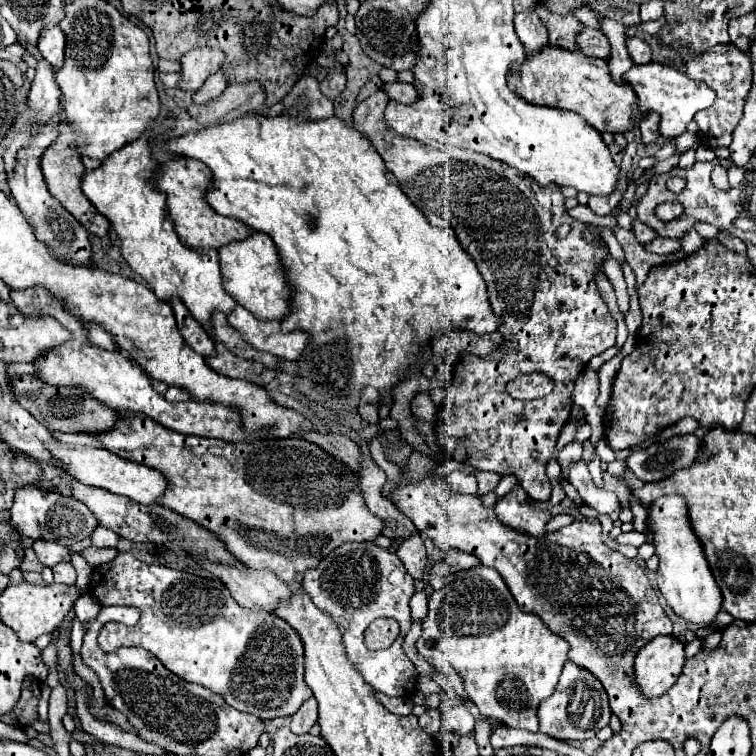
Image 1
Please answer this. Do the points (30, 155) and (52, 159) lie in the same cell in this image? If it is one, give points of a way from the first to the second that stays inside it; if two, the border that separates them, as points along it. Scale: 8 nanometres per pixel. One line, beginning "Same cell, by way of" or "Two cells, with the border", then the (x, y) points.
Two cells, with the border (55, 124), (59, 129), (58, 140), (52, 146), (49, 146), (42, 155), (41, 168), (44, 179), (49, 192), (88, 231)

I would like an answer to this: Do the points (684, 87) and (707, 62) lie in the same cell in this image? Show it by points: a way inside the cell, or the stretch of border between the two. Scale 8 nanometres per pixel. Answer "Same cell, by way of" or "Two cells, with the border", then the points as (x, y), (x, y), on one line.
Two cells, with the border (685, 72), (689, 78), (705, 82), (717, 94), (717, 99), (713, 102), (713, 106), (709, 109), (701, 110), (694, 117), (694, 121)

